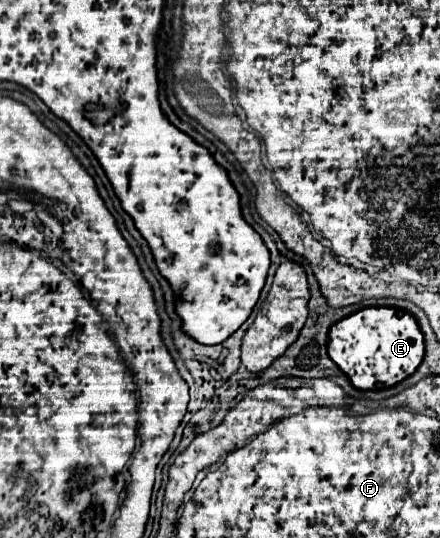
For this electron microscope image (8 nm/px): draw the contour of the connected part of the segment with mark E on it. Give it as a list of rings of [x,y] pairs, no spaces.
[[[368,307],[338,321],[330,329],[328,355],[356,389],[394,387],[410,377],[422,363],[424,335],[416,319],[406,311],[394,307]]]

